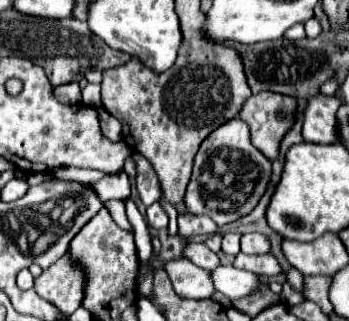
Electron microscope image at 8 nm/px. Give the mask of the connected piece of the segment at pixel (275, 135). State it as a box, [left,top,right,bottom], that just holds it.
[238,91,296,161]

